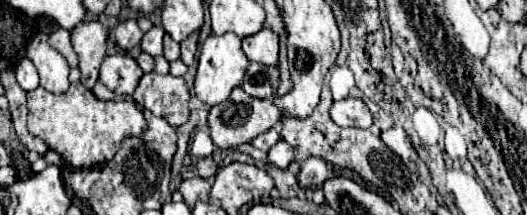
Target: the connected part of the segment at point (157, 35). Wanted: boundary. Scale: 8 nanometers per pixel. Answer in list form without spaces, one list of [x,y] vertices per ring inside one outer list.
[[[161,25],[151,27],[151,31],[147,31],[147,33],[143,35],[141,49],[143,49],[145,53],[149,53],[151,57],[163,55],[163,35],[165,35],[165,29],[163,29]]]

